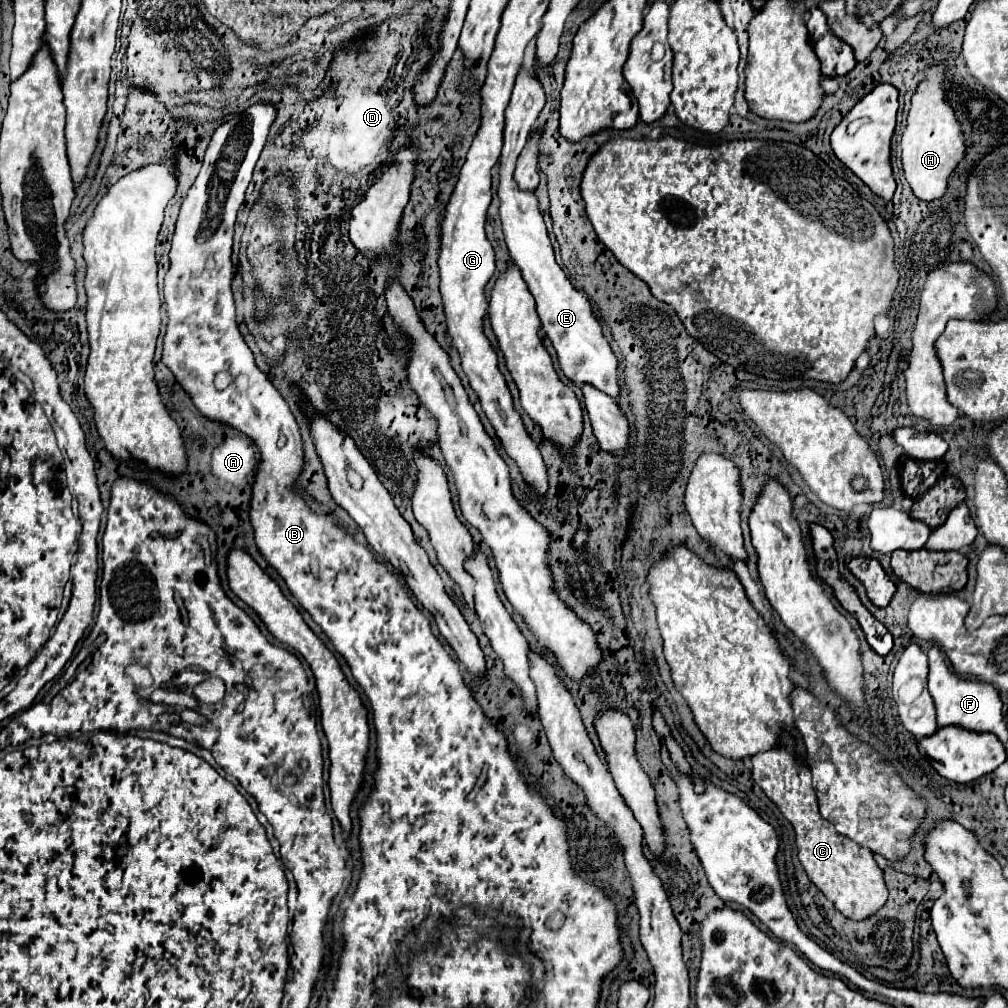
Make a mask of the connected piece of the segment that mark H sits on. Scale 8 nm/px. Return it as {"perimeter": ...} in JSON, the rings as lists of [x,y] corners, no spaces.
{"perimeter":[[[929,67],[923,83],[919,83],[915,95],[911,97],[911,111],[901,141],[901,163],[905,179],[909,181],[913,193],[925,201],[943,197],[947,177],[951,175],[951,171],[955,169],[955,165],[961,161],[963,155],[965,155],[963,135],[951,105],[945,101],[941,67]]]}

